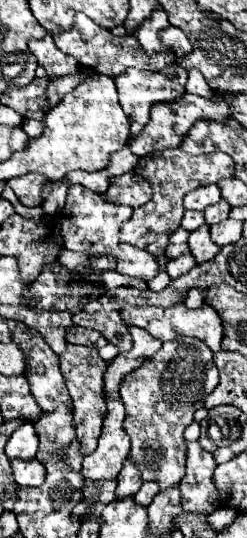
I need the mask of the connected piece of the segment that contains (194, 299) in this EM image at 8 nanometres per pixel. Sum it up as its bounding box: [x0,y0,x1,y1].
[184,289,206,307]

